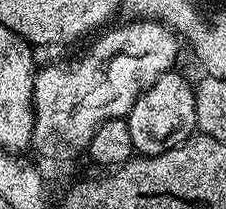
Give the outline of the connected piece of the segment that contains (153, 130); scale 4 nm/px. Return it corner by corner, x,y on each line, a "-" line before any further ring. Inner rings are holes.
179,69
161,73
153,81
153,85
149,85
149,89
140,95
125,118
129,125
129,134
133,136
133,145
139,155
156,155
165,153
165,149
173,149
173,145
185,141
197,131
195,89
192,80
187,80

